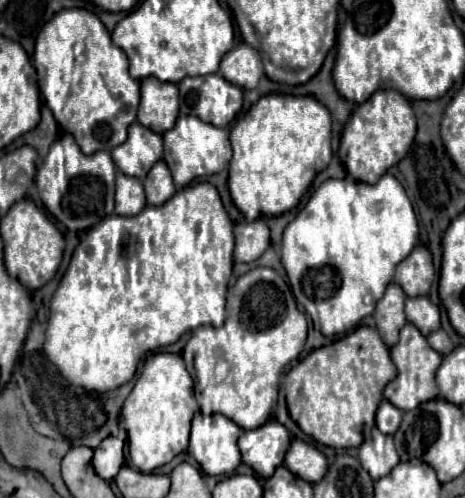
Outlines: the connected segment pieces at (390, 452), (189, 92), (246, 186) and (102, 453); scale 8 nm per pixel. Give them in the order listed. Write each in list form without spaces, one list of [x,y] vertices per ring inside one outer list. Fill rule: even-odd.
[[[377,427],[371,431],[371,439],[363,441],[359,447],[359,461],[363,469],[373,477],[381,479],[393,465],[399,463],[399,455],[395,451],[395,443],[391,435],[383,435]]]
[[[221,73],[185,77],[177,83],[181,115],[195,115],[217,127],[227,127],[243,105],[243,91],[225,81]]]
[[[265,95],[249,113],[235,123],[229,133],[233,157],[229,161],[229,191],[237,209],[247,221],[259,217],[275,217],[293,209],[301,195],[307,191],[317,173],[321,173],[331,161],[331,113],[315,97],[295,95]]]
[[[107,437],[99,443],[99,447],[95,449],[95,455],[93,455],[93,469],[101,479],[111,481],[119,473],[123,461],[125,461],[123,447],[125,447],[125,443],[117,437]]]

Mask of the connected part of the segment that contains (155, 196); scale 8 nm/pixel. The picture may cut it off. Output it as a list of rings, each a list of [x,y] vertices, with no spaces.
[[[157,161],[153,165],[153,169],[147,173],[143,185],[145,185],[145,195],[147,195],[149,205],[163,205],[175,193],[173,177],[171,177],[171,171],[165,165],[165,161]]]

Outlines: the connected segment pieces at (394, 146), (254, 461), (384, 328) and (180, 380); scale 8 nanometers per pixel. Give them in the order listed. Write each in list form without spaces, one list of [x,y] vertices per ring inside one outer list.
[[[379,89],[361,103],[347,121],[341,135],[341,161],[347,173],[363,183],[375,183],[391,165],[399,163],[409,151],[417,131],[415,113],[409,99],[395,89]]]
[[[269,421],[261,425],[261,429],[243,431],[243,435],[239,437],[243,463],[253,467],[265,479],[271,477],[273,469],[277,469],[277,465],[283,463],[289,445],[291,435],[277,421]]]
[[[389,283],[381,301],[377,301],[377,309],[373,319],[377,323],[377,331],[381,333],[387,347],[393,347],[399,341],[399,331],[407,323],[405,319],[405,293],[397,283]]]
[[[173,353],[149,355],[121,409],[133,465],[145,473],[151,473],[153,469],[167,465],[175,455],[183,453],[189,445],[189,429],[195,409],[193,379],[185,369],[183,357]]]

